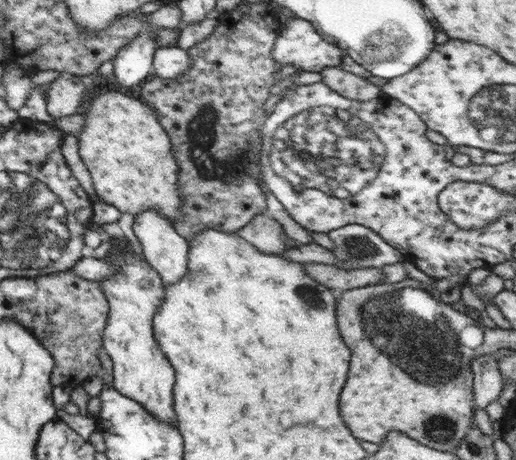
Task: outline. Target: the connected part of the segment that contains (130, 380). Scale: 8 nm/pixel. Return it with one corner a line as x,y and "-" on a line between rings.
104,225
104,229
108,231
112,243
112,251
105,259
115,269
111,277
100,281
109,303
102,345
113,363
109,374
113,378
114,389
140,403
158,421
177,425
173,397
175,369
160,351
152,333
154,314
164,301
165,284
146,258
141,259
134,254
130,241
116,225

